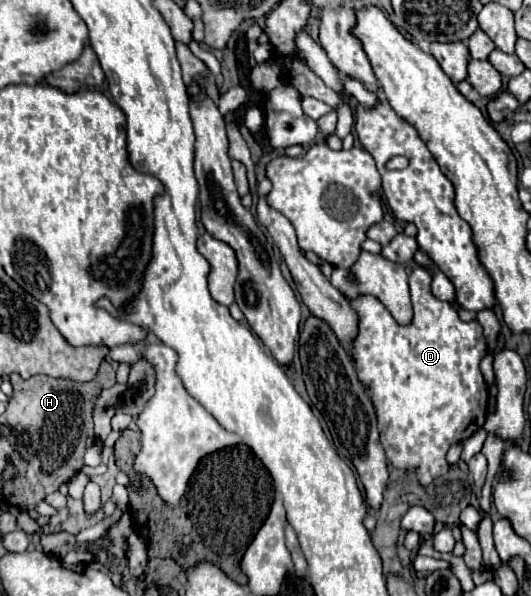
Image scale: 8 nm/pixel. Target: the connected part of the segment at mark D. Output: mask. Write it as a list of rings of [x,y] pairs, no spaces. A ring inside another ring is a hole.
[[[417,267],[409,275],[415,317],[413,323],[405,327],[399,325],[375,297],[363,295],[351,301],[351,307],[359,315],[359,335],[353,341],[351,353],[355,357],[355,369],[361,383],[371,389],[371,399],[377,409],[381,445],[393,467],[415,469],[417,479],[423,485],[429,485],[433,479],[449,471],[449,463],[445,459],[447,449],[453,443],[471,437],[483,427],[487,417],[487,385],[479,371],[479,363],[487,353],[483,327],[477,321],[461,321],[451,303],[445,303],[431,293],[431,281],[433,275],[425,267]]]

